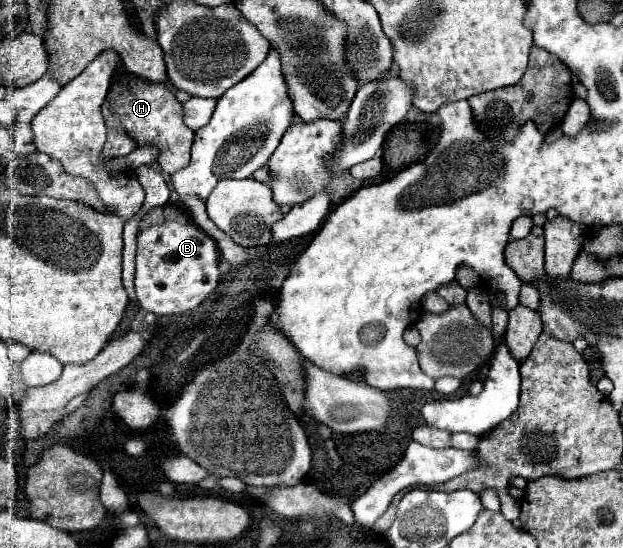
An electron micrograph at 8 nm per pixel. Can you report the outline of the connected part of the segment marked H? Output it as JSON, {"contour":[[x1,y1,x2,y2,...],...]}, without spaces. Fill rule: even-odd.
{"contour":[[120,76,120,78,116,78,112,82,102,112,104,112,104,120,106,120,108,128,112,128,112,126,124,128,132,138,138,140,140,146,142,144,154,144,154,146,158,146,160,148,158,164,162,166,164,172,172,174,172,172,178,172,180,168,188,166,190,146,194,142,194,132,182,122,182,104,174,98,174,94,170,90,166,90,164,84,150,84,150,82,144,82,138,76]]}

